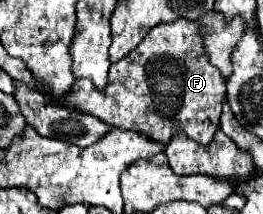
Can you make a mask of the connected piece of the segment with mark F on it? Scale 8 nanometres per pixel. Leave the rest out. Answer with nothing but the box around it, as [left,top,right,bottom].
[63,18,225,144]

